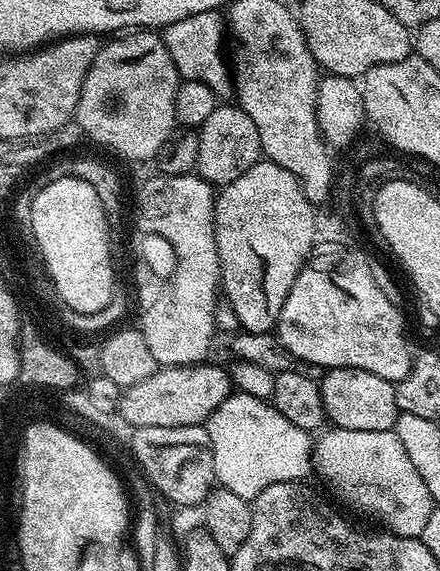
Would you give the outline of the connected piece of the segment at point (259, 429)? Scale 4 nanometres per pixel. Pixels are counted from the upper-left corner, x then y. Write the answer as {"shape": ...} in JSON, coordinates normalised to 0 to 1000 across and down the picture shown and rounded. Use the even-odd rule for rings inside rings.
{"shape":[[[525,687],[464,744],[491,813],[486,834],[495,851],[518,855],[518,862],[536,862],[536,869],[548,872],[575,876],[618,848],[670,842],[673,755],[616,706],[582,701],[582,694]],[[593,792],[605,792],[598,809]]]}

